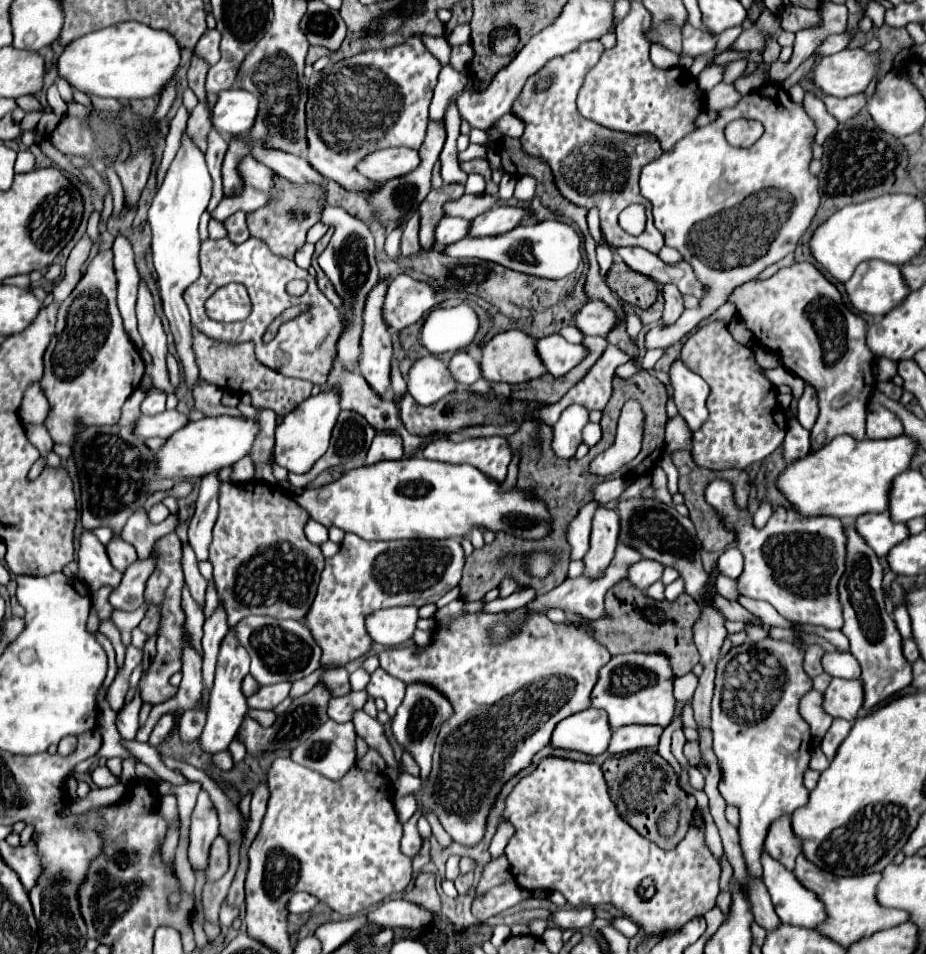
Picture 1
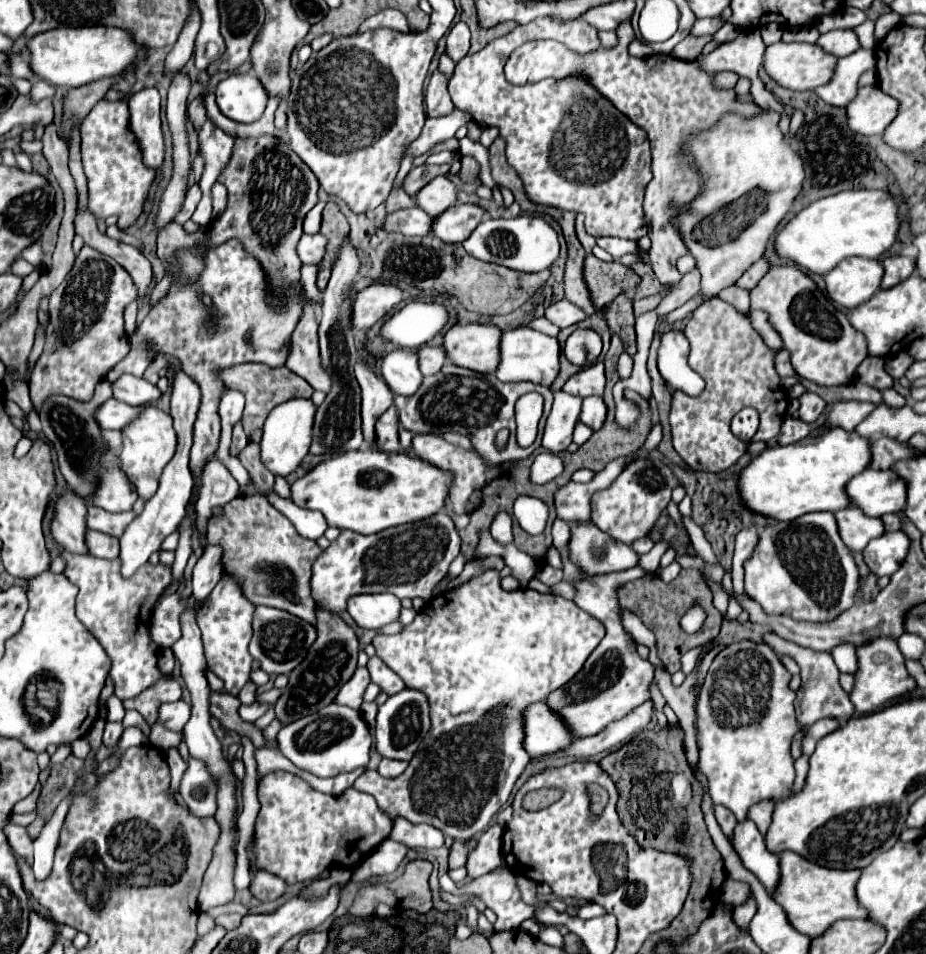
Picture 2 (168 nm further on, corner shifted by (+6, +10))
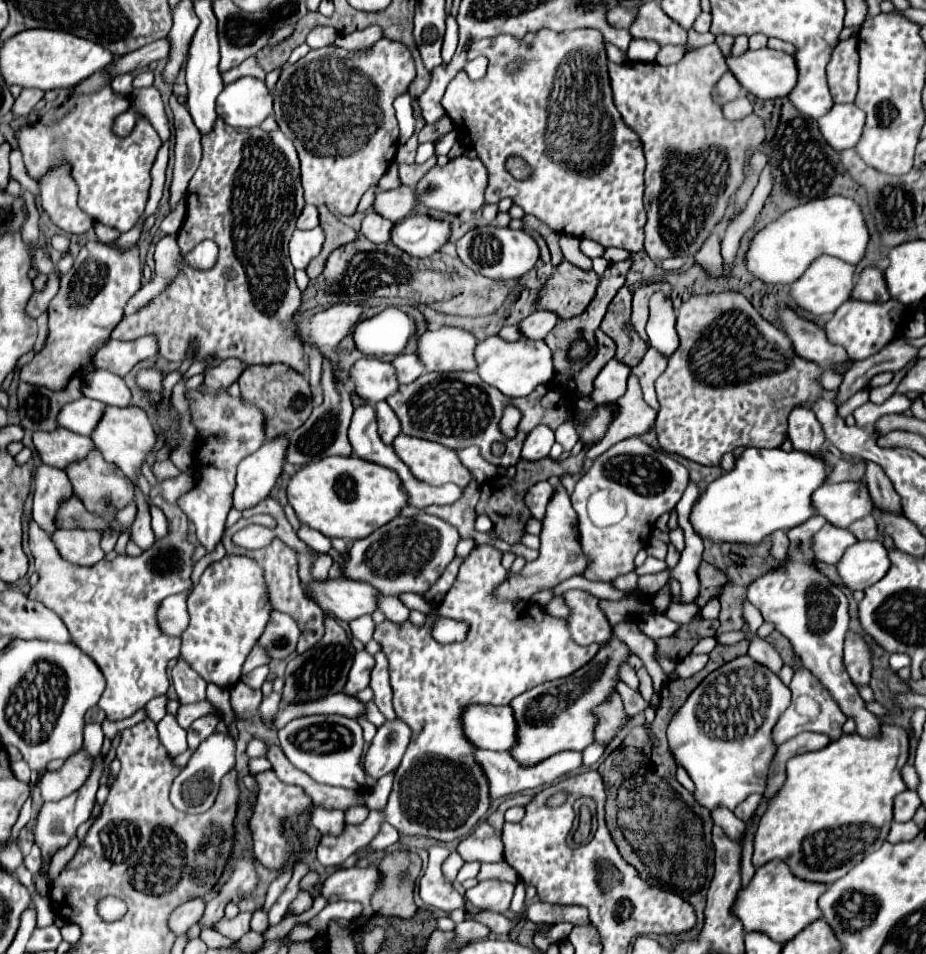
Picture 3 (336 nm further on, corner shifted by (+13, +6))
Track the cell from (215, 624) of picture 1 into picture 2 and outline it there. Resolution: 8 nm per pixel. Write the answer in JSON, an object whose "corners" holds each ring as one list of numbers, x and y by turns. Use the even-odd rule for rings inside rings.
{"corners":[[208,544,204,556,194,566,192,586,194,586,194,598,196,598,198,606,202,602,206,602,206,598,210,596,210,590,214,590,214,586,220,582,220,578,224,574,220,556,222,556,222,548]]}

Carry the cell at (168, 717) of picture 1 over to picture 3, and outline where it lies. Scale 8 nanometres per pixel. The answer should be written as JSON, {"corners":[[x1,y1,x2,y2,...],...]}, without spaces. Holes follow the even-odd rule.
{"corners":[[203,700,203,702,181,706,179,712,177,712,177,722,179,722,181,728,187,728,193,720,197,720,201,716,207,716,207,714,215,714,215,716,219,716,223,720,223,714,209,700]]}

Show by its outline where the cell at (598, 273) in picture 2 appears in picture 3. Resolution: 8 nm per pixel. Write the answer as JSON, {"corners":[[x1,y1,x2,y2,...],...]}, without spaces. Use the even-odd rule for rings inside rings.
{"corners":[[561,262,539,292,537,310,555,312,559,318,573,318,591,302,597,282,599,278,593,270,585,272,569,262]]}

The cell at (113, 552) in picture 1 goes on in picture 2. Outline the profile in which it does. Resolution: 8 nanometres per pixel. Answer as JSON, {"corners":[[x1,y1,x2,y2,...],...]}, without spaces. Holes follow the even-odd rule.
{"corners":[[88,530,86,542,88,542,90,554,96,558,114,560,119,557,119,541,114,536,108,536,108,534,102,534,96,530]]}

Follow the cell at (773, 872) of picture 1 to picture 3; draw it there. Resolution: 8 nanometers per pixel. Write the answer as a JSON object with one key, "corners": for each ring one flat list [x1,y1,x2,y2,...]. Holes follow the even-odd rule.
{"corners":[[717,806,715,810,711,810,711,818,715,824,719,824,725,830,725,834,729,834,729,838,739,838,739,834,743,834,745,830,745,822,739,820,725,806]]}

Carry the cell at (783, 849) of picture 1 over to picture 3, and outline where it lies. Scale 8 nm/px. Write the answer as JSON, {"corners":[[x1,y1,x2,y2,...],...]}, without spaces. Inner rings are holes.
{"corners":[[751,794,747,800,743,800,743,802,735,808,735,814,737,814,743,822,747,822,747,820,751,818,751,814,757,810,759,798,761,798,761,794]]}

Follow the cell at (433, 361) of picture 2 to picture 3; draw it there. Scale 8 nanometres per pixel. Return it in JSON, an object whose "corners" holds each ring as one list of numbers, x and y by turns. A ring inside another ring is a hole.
{"corners":[[399,354,391,360,391,366,395,366,399,384,411,384,425,372,425,366,415,354]]}

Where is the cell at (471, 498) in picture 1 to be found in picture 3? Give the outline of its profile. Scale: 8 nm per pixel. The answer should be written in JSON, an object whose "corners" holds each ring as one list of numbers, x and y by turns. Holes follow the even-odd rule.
{"corners":[[329,456,299,468,287,484,287,502,293,506,301,524,319,530,327,538,345,538,345,540,359,540,387,524,391,518,399,514,403,506,407,506,407,494,401,488,399,476,373,462,355,458,355,456]]}

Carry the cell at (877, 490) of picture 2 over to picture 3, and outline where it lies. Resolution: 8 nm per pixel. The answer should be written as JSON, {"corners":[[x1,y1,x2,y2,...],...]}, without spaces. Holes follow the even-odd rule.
{"corners":[[839,482,823,484,813,494,815,514,823,516,829,524,847,528,855,520,871,514,871,498,865,484]]}

